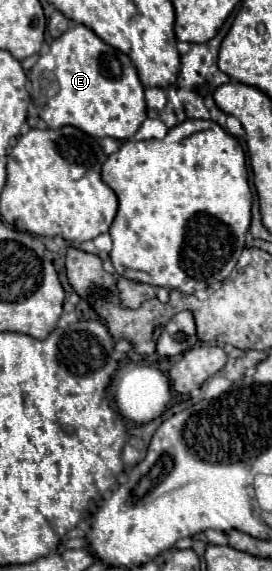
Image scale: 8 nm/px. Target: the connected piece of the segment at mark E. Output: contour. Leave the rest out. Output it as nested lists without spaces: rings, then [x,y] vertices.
[[[83,24],[69,28],[63,36],[53,40],[51,52],[43,54],[31,70],[31,98],[39,116],[47,122],[47,126],[49,128],[77,126],[79,130],[85,130],[89,136],[95,138],[105,138],[105,136],[117,140],[133,138],[139,126],[147,118],[147,104],[143,92],[145,88],[129,56],[105,44],[97,34],[93,34],[93,30],[89,30]]]

